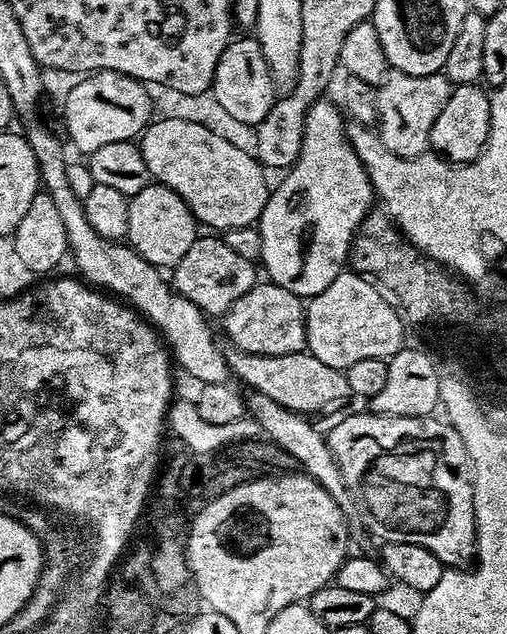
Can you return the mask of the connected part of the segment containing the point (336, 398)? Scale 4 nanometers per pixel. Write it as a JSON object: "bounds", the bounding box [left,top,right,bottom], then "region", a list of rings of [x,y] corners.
{"bounds":[227,351,351,415],"region":[[[233,351],[227,357],[234,378],[238,377],[249,389],[267,395],[291,412],[302,415],[325,413],[337,409],[351,394],[342,370],[320,362],[312,353],[292,353],[291,355],[267,355],[260,357],[254,353]]]}

